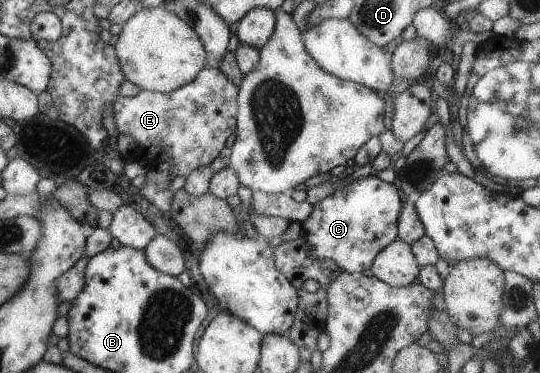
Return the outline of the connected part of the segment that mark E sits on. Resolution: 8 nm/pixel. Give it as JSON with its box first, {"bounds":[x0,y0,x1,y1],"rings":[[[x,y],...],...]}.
{"bounds":[113,67,239,176],"rings":[[[204,67],[197,77],[188,84],[169,93],[157,93],[141,90],[136,96],[118,96],[113,104],[113,117],[119,133],[130,135],[137,142],[138,156],[145,157],[150,166],[158,166],[161,162],[173,160],[175,176],[188,176],[191,170],[210,165],[226,146],[230,134],[237,127],[239,104],[239,87],[237,87],[219,67]]]}

